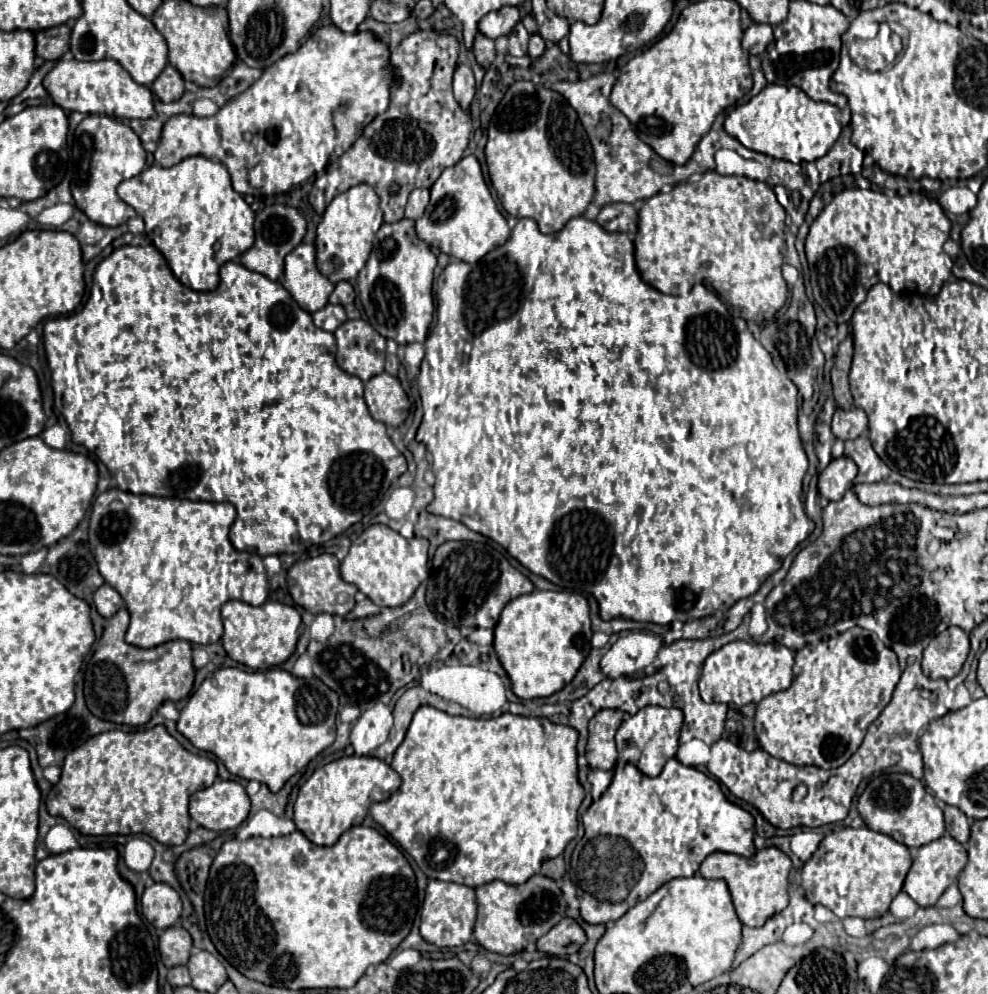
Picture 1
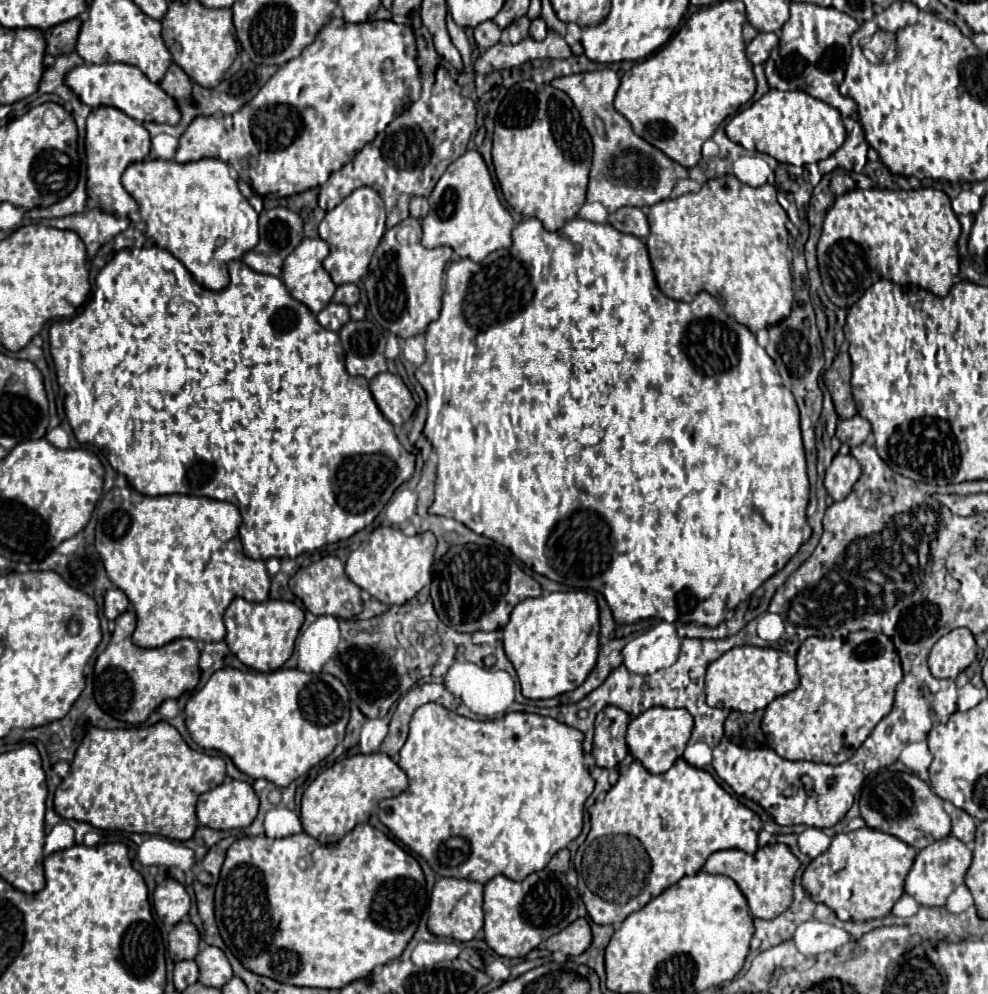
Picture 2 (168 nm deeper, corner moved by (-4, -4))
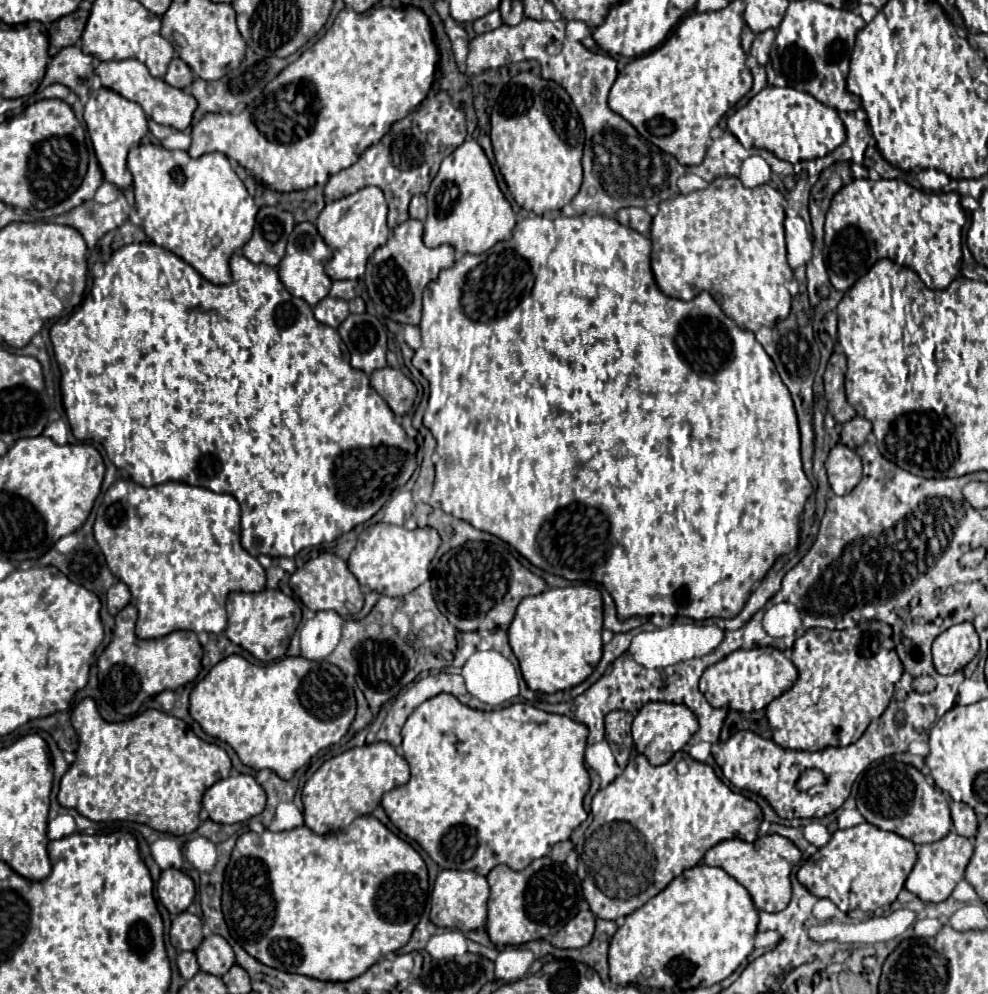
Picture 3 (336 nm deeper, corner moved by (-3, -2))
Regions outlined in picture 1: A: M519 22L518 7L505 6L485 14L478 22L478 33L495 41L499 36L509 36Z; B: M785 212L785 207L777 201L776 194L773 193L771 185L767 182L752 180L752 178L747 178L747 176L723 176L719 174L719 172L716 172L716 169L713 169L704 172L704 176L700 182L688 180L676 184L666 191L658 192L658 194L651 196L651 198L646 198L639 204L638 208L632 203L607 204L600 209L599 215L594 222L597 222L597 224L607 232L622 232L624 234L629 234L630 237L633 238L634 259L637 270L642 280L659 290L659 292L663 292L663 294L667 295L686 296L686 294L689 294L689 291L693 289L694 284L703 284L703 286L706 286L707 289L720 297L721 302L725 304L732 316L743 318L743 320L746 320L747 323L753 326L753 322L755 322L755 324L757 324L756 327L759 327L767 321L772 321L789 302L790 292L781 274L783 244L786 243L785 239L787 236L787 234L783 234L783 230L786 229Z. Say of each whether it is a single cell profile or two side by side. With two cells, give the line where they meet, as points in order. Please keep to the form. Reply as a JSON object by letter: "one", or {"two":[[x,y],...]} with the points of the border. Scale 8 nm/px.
{"A":"one","B":{"two":[[638,208],[637,229],[633,237]]}}

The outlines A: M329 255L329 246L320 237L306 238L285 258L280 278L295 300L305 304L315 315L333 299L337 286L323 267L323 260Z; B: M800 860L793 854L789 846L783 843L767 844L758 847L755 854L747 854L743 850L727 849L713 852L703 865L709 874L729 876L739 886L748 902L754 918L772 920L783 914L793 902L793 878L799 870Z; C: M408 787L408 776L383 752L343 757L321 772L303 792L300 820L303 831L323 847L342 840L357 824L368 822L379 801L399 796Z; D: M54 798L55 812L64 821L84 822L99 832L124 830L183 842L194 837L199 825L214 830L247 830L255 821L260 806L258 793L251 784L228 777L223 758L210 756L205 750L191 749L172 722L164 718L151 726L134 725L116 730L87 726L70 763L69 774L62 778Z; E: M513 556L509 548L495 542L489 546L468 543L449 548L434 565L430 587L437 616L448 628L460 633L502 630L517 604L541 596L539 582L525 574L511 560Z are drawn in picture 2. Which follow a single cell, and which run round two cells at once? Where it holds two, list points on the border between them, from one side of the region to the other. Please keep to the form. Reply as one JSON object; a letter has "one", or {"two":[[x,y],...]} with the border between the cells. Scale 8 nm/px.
{"A":"one","B":"one","C":"one","D":{"two":[[228,778],[204,791],[198,797],[195,805],[195,814],[199,824]]},"E":"one"}

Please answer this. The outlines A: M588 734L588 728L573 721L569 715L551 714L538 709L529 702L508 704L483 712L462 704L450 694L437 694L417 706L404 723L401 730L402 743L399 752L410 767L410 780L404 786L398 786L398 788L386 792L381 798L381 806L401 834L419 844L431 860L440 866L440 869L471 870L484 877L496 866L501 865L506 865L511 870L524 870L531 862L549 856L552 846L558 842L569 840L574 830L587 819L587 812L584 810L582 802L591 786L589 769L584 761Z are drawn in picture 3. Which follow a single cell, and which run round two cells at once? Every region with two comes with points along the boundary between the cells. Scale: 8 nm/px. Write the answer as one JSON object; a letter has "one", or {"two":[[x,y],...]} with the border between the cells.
{"A":"one"}

